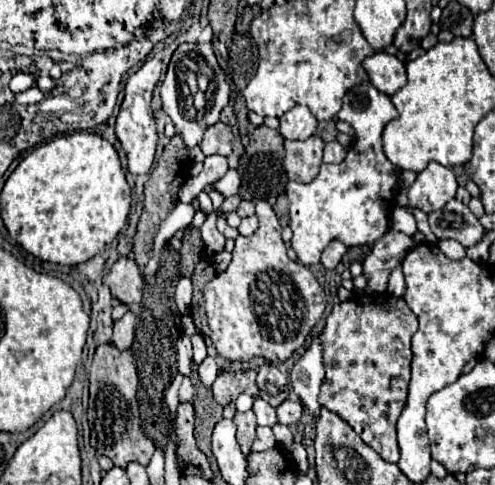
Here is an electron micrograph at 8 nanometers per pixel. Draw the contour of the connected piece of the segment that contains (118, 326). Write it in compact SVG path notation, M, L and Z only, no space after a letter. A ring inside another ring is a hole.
M128 311L122 319L114 321L114 345L120 349L130 349L132 339L134 339L134 327L136 327L138 317Z

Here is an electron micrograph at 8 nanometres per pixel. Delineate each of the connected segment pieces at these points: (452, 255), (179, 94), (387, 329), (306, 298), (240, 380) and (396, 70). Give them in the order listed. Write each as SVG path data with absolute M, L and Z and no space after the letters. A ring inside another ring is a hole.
M444 239L444 241L438 243L438 247L440 247L440 251L442 251L448 259L452 259L452 261L460 261L460 259L466 257L466 249L464 249L458 241Z
M182 43L178 45L178 49L174 51L170 63L168 63L168 71L164 75L164 81L162 81L162 87L160 87L160 95L162 95L162 105L164 105L164 111L170 115L170 119L174 121L178 133L182 135L186 147L194 147L202 141L202 133L206 131L206 127L214 125L220 117L220 111L228 105L228 97L230 97L230 85L226 83L226 77L224 77L224 71L218 67L216 63L216 57L214 57L214 51L210 47L210 43ZM196 57L206 57L206 63L212 67L214 75L210 77L210 85L208 85L208 91L206 93L200 93L196 89L192 89L188 85L188 59L196 59Z
M390 293L354 295L334 305L320 333L322 361L326 377L320 385L318 401L322 407L338 413L384 461L398 463L396 419L404 409L408 395L408 375L412 349L410 339L416 333L418 317L406 305L404 297Z
M268 201L256 203L256 215L260 219L260 227L250 237L236 237L232 261L224 273L216 275L204 287L206 315L210 325L210 339L218 353L230 361L248 361L252 357L264 357L272 363L290 359L298 349L304 347L304 341L312 327L320 321L324 313L324 289L312 275L312 271L300 261L292 261L286 255L286 245L280 237L282 227L278 223L276 213L272 211Z
M222 369L212 385L214 399L222 407L226 407L228 403L234 403L240 393L258 397L258 387L256 387L254 379L256 379L254 369L242 369L242 371L224 371Z
M374 53L368 59L364 59L364 69L370 77L370 83L386 93L386 95L394 95L398 89L402 89L406 85L406 65L388 53Z

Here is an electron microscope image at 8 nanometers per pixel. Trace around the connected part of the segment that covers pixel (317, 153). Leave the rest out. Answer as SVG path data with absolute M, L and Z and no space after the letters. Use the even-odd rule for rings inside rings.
M312 135L304 141L284 141L284 147L286 147L284 169L288 179L310 183L320 171L324 141Z

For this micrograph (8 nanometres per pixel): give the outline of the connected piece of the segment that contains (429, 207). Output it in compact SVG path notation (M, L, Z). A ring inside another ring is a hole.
M430 161L428 167L418 173L416 181L406 189L408 205L424 213L432 213L454 199L457 189L458 183L452 169Z

